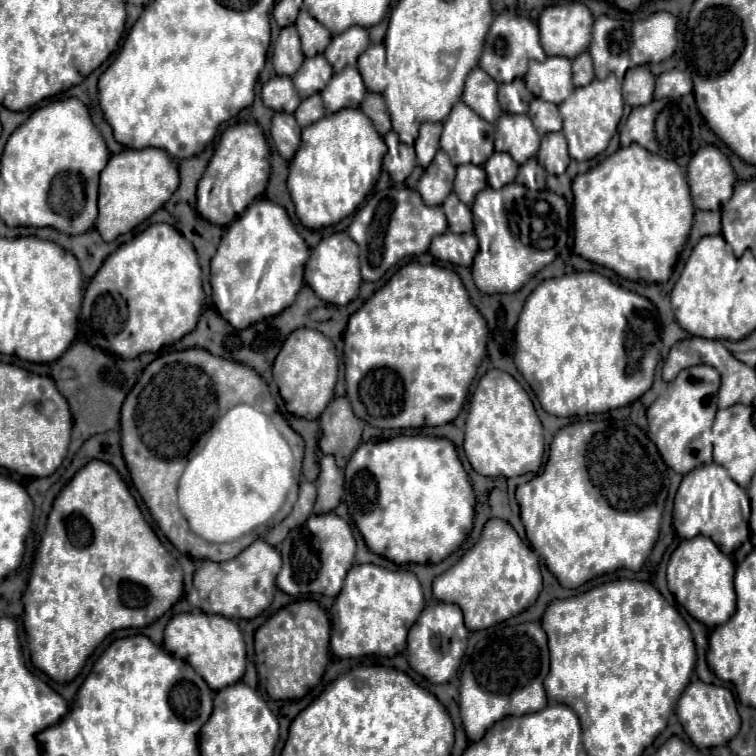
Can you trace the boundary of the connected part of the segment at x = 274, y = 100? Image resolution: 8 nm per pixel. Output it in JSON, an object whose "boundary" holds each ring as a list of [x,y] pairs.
{"boundary":[[[274,76],[272,80],[268,80],[262,88],[262,100],[274,112],[288,112],[288,114],[292,114],[300,104],[300,96],[292,86],[290,76]]]}

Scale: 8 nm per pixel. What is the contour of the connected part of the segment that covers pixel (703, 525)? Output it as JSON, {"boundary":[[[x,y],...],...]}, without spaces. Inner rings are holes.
{"boundary":[[[704,464],[694,468],[692,472],[688,472],[676,492],[674,498],[674,528],[676,534],[680,538],[694,538],[698,534],[708,536],[716,542],[716,546],[724,552],[724,554],[732,554],[736,548],[739,548],[745,541],[750,540],[750,528],[748,514],[750,511],[750,501],[744,488],[740,488],[726,472],[724,466],[720,464]]]}

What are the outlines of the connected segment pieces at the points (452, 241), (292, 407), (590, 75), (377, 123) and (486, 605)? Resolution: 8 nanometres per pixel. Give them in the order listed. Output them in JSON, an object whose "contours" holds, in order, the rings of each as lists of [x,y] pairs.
{"contours":[[[[440,234],[432,238],[430,254],[436,260],[450,262],[456,266],[472,266],[472,258],[476,256],[478,242],[474,234]]],[[[298,328],[286,338],[282,350],[278,352],[272,374],[280,388],[280,396],[286,402],[286,410],[300,418],[314,420],[326,410],[328,402],[334,398],[334,386],[338,378],[336,348],[332,340],[326,338],[322,332],[312,328]]],[[[588,52],[578,54],[572,60],[572,72],[574,72],[574,86],[586,86],[588,82],[594,80],[594,70],[592,70],[592,58]]],[[[368,92],[364,102],[362,102],[362,112],[372,120],[374,128],[378,130],[380,136],[384,136],[386,132],[390,132],[390,114],[386,110],[386,104],[384,104],[384,98],[382,94],[374,94],[374,92]]],[[[490,518],[480,540],[444,574],[434,578],[434,598],[456,602],[464,612],[464,624],[470,630],[484,630],[526,610],[542,590],[538,556],[520,540],[516,530],[498,518]]]]}

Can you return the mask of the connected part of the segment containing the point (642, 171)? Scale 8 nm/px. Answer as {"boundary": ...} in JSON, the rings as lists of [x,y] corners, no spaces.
{"boundary":[[[640,144],[616,150],[586,174],[578,174],[572,180],[574,194],[574,252],[594,264],[614,270],[618,276],[664,284],[672,276],[672,268],[684,248],[684,242],[692,228],[694,206],[688,194],[688,182],[684,170],[676,162],[656,158],[656,154],[644,150]]]}

